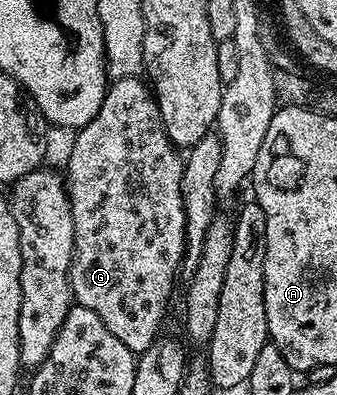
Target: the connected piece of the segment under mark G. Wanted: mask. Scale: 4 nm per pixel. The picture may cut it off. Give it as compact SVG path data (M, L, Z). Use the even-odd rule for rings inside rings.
M141 77L117 78L111 81L106 88L106 95L100 104L100 112L84 127L81 127L75 136L75 147L72 149L71 159L64 167L64 181L66 191L70 197L72 220L74 221L74 259L70 265L70 292L73 301L84 308L92 308L100 320L104 320L104 328L124 344L135 356L158 341L158 329L166 318L166 309L170 306L170 297L174 294L174 281L182 270L182 257L186 251L186 221L184 220L184 200L180 196L180 180L182 179L183 155L179 147L170 143L168 132L160 120L160 108L154 98L153 89Z

